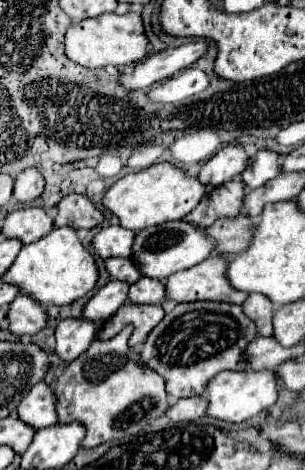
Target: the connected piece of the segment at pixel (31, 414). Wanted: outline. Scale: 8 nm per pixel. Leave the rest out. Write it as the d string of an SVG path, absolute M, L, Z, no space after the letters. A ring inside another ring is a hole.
M44 381L36 383L28 395L20 401L18 417L32 425L34 429L52 427L58 423L58 413L54 409L54 389Z

